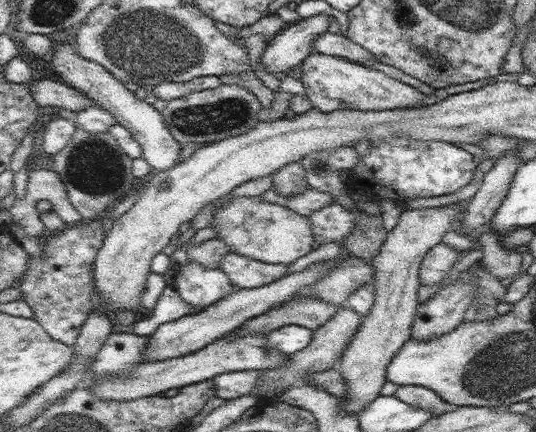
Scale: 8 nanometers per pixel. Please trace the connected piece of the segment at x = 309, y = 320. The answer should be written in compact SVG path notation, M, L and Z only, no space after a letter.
M299 298L290 300L255 318L245 321L238 330L243 334L263 334L289 323L317 330L325 324L339 309L340 305L329 304L321 298Z

